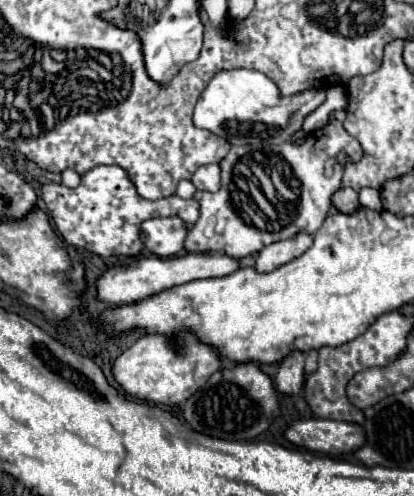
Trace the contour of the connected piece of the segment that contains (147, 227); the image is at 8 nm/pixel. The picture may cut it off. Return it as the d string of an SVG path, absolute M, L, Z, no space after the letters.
M178 217L148 219L142 223L142 241L158 257L172 257L182 251L188 227Z

